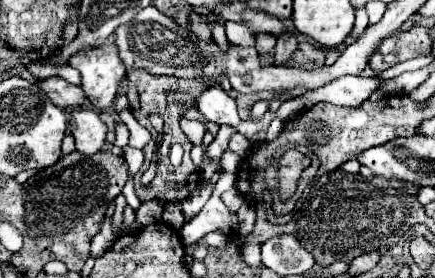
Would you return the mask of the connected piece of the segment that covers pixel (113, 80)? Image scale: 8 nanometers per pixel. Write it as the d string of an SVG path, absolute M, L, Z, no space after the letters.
M116 45L84 49L72 57L70 65L82 73L82 89L94 107L108 109L114 105L118 85L124 79L124 65Z

